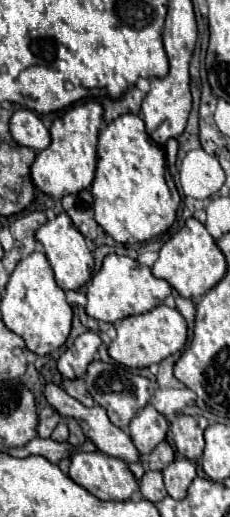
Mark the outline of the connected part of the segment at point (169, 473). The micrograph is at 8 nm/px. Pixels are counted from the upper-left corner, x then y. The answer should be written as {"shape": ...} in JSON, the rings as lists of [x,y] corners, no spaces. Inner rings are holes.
{"shape":[[[177,457],[171,465],[163,469],[163,479],[165,479],[165,489],[173,499],[183,499],[187,495],[187,489],[191,481],[195,479],[195,465],[185,459]]]}

